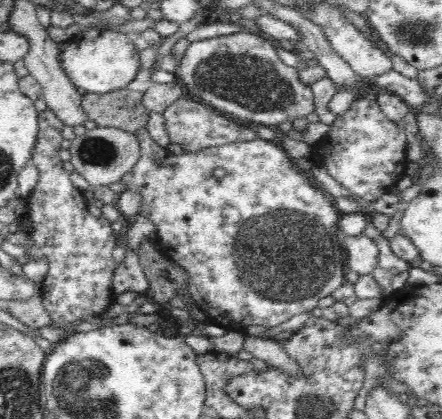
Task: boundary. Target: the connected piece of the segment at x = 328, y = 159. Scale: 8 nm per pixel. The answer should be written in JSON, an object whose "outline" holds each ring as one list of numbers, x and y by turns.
{"outline":[[370,96,355,99,347,113,343,113,341,117,336,117,331,128,331,132,325,138,311,146,309,157,312,158,315,165,317,163,324,165,329,175,361,203,367,201,372,205,381,195,389,194,394,190,396,183,404,177,409,162,407,159,406,129,402,123,390,121,387,116,383,115,375,99]]}

